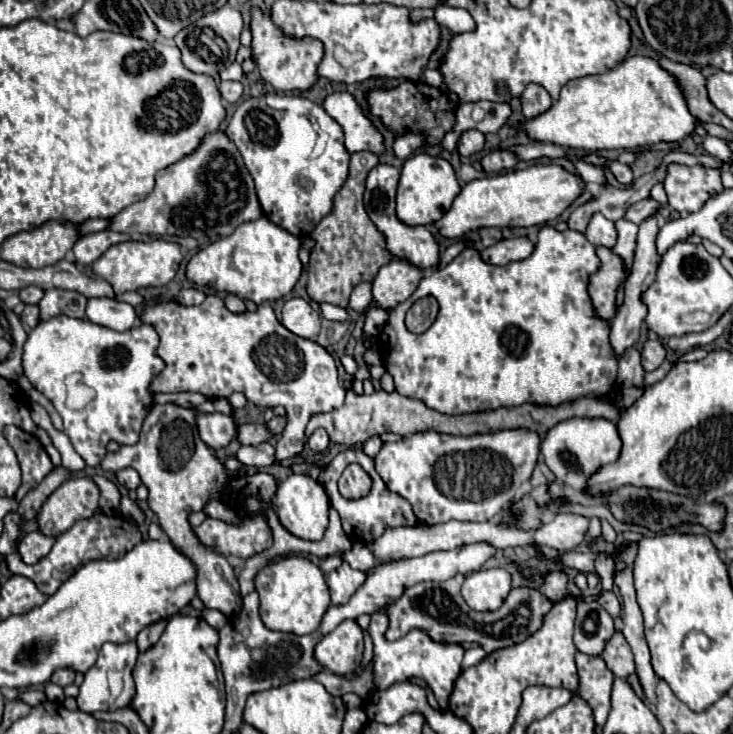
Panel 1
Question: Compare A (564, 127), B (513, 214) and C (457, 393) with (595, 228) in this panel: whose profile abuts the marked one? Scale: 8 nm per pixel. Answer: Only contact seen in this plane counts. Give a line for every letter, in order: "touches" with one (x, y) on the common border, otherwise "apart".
A: apart
B: apart
C: touches (589, 241)

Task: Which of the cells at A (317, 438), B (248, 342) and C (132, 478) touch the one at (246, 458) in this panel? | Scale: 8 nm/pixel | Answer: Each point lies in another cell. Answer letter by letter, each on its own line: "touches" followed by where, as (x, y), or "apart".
A: apart
B: touches (274, 451)
C: apart

